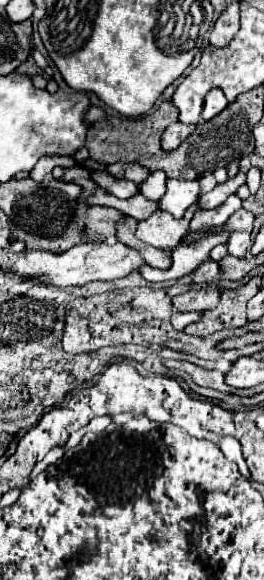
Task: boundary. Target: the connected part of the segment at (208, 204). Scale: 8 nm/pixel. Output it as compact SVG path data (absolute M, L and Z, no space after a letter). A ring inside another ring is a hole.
M239 172L235 178L229 178L227 182L217 184L211 192L201 194L199 206L201 206L201 208L217 208L217 206L221 206L231 194L237 192L237 188L241 188L241 186L245 184L245 178L247 178L247 176L245 176L243 172Z

